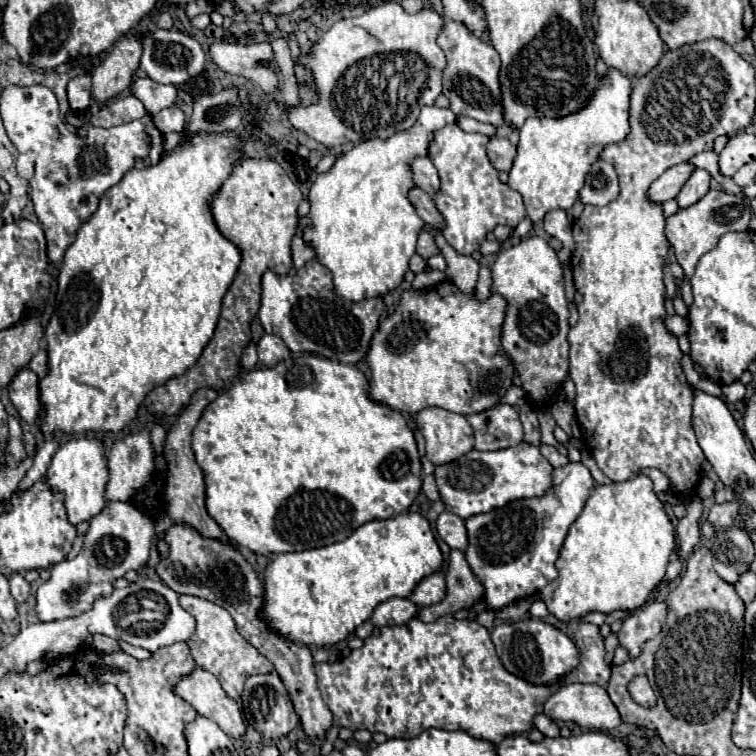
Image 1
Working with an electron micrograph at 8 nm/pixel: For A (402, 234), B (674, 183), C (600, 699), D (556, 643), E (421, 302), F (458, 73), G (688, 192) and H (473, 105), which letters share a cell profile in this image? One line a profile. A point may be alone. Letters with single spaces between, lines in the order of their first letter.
A
B
C
D
E
F H
G

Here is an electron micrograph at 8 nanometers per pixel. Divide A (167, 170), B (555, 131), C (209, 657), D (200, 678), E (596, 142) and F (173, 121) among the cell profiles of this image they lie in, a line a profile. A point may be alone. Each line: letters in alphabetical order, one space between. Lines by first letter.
A
B E
C
D
F

